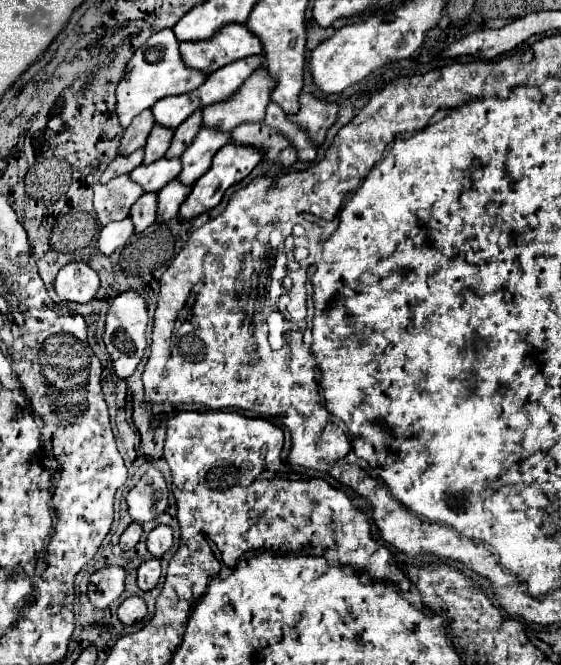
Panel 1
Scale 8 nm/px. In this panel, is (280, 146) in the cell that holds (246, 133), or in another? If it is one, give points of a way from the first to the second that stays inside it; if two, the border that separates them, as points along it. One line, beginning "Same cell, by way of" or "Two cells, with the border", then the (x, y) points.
Same cell, by way of (263, 138)

